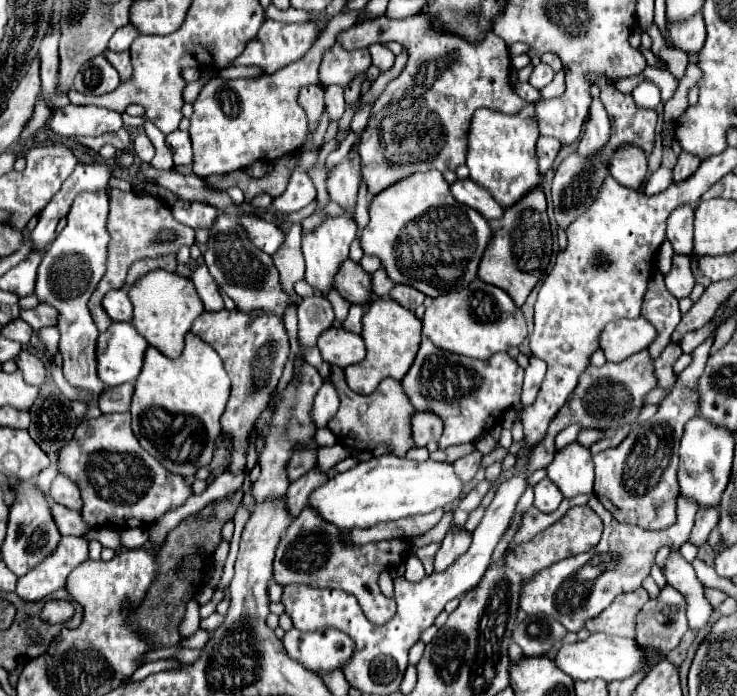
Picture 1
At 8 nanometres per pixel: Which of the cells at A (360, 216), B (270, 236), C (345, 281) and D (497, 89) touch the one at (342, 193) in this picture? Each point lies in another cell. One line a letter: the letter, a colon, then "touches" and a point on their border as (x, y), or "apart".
A: touches (356, 196)
B: apart
C: apart
D: touches (359, 161)

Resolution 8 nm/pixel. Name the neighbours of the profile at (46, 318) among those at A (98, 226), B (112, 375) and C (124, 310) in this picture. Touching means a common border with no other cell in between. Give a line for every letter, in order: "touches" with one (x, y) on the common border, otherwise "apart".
A: touches (55, 308)
B: apart
C: apart

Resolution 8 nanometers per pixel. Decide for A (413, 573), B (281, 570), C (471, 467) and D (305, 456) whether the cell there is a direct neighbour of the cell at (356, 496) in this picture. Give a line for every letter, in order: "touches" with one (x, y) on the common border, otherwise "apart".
A: apart
B: touches (323, 519)
C: touches (457, 475)
D: apart

